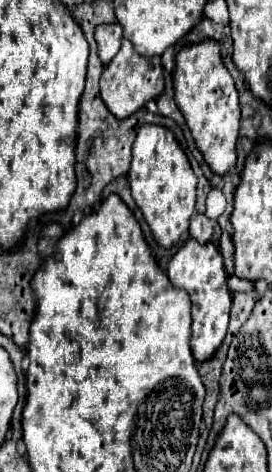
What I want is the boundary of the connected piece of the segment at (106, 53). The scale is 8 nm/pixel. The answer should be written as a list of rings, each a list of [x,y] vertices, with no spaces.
[[[115,23],[99,25],[95,31],[95,39],[99,45],[99,59],[103,65],[107,65],[119,51],[119,45],[123,39],[123,27],[115,25]]]

